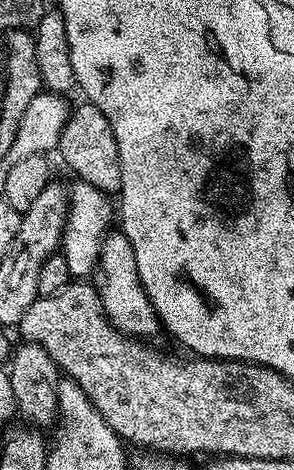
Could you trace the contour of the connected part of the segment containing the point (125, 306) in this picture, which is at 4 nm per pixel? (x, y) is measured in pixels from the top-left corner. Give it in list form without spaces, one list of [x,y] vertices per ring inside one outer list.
[[[119,229],[109,230],[100,241],[100,257],[94,272],[94,286],[100,294],[104,316],[120,334],[129,337],[148,337],[144,335],[152,335],[156,330],[161,330],[162,324],[157,313],[152,308],[147,293],[144,292],[144,286],[140,284],[134,261],[134,249]]]

